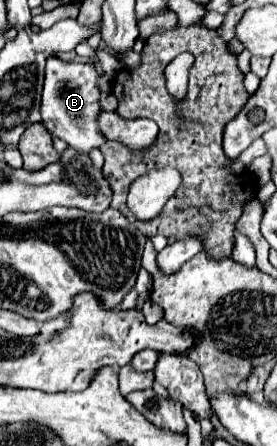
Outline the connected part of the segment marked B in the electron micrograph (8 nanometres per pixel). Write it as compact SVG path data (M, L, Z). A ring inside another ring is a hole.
M54 54L48 56L40 106L44 126L74 150L90 154L94 148L100 148L106 142L104 134L98 128L98 116L102 112L100 96L102 92L110 92L112 86L114 78L100 74L94 62L66 62Z

